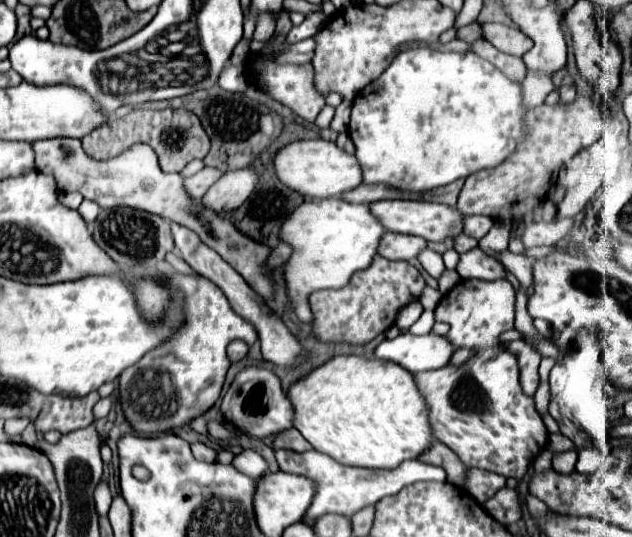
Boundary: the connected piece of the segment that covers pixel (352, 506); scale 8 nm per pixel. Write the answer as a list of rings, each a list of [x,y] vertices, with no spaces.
[[[275,450],[275,458],[279,462],[279,468],[283,472],[293,472],[293,474],[303,474],[319,482],[317,488],[317,498],[313,498],[313,506],[309,506],[307,518],[319,518],[323,514],[341,514],[341,516],[353,516],[357,510],[369,504],[377,504],[385,496],[397,494],[403,486],[415,484],[415,482],[445,482],[445,472],[439,466],[429,466],[419,460],[409,460],[401,462],[397,470],[369,470],[369,468],[349,468],[333,458],[309,450],[309,452],[293,452],[293,450]]]

